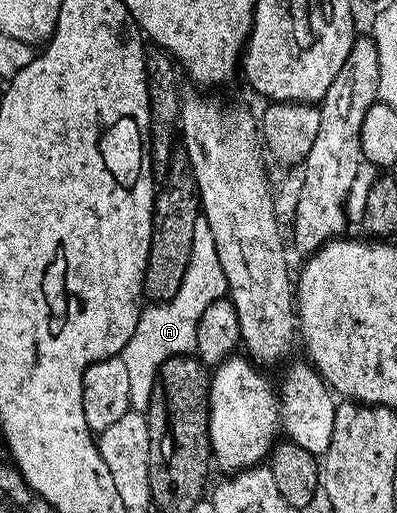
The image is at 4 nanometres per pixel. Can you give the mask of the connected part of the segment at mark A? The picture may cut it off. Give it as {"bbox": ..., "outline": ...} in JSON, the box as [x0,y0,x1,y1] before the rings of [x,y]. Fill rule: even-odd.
{"bbox":[122,216,227,414],"outline":[[[199,216],[197,227],[193,227],[193,251],[189,255],[189,267],[185,267],[185,279],[181,279],[181,287],[177,287],[177,295],[162,303],[151,303],[140,312],[137,327],[125,343],[122,359],[125,371],[129,375],[129,399],[134,412],[146,414],[151,408],[155,382],[159,379],[159,369],[170,357],[186,357],[195,353],[197,347],[197,323],[201,315],[205,315],[205,307],[214,301],[222,301],[227,297],[227,280],[225,271],[221,271],[221,259],[217,259],[217,247],[213,243],[213,231],[209,231],[209,223]]]}

